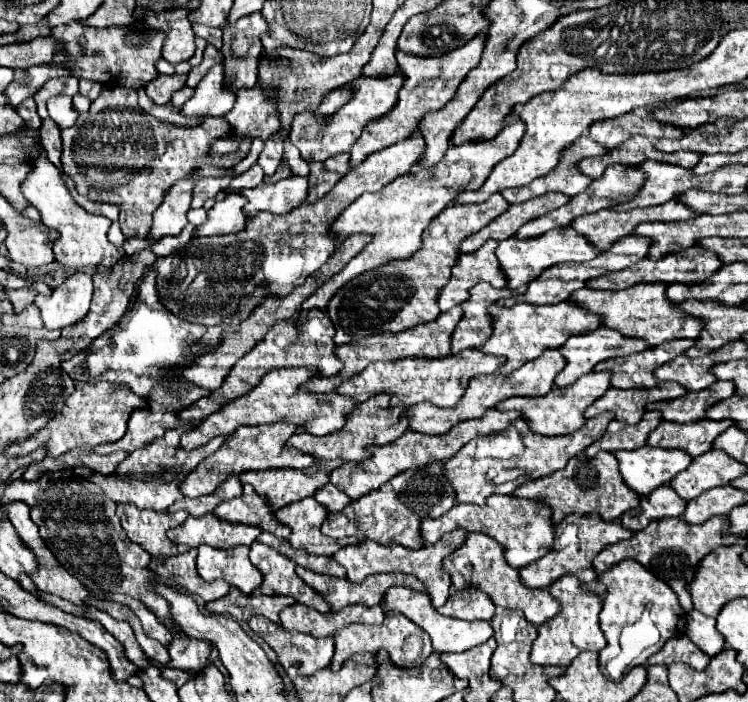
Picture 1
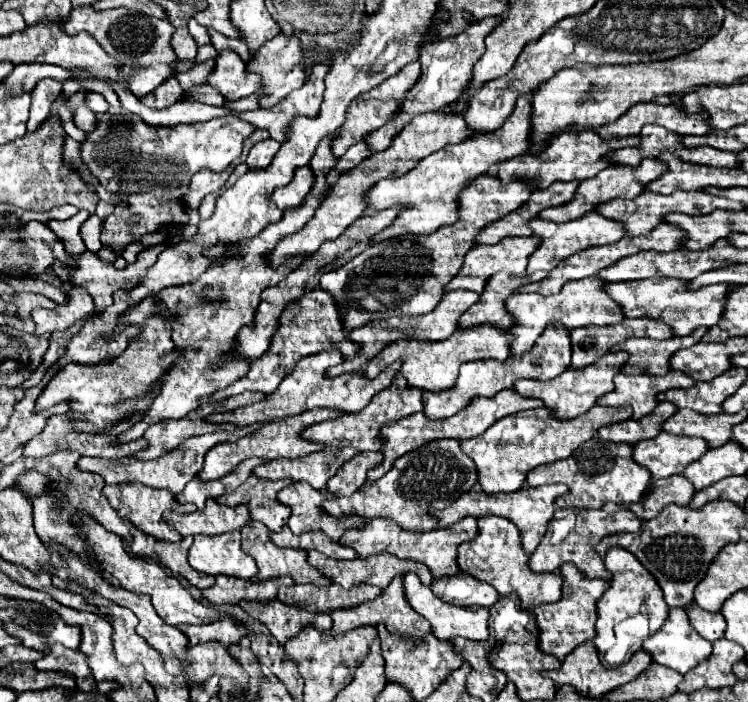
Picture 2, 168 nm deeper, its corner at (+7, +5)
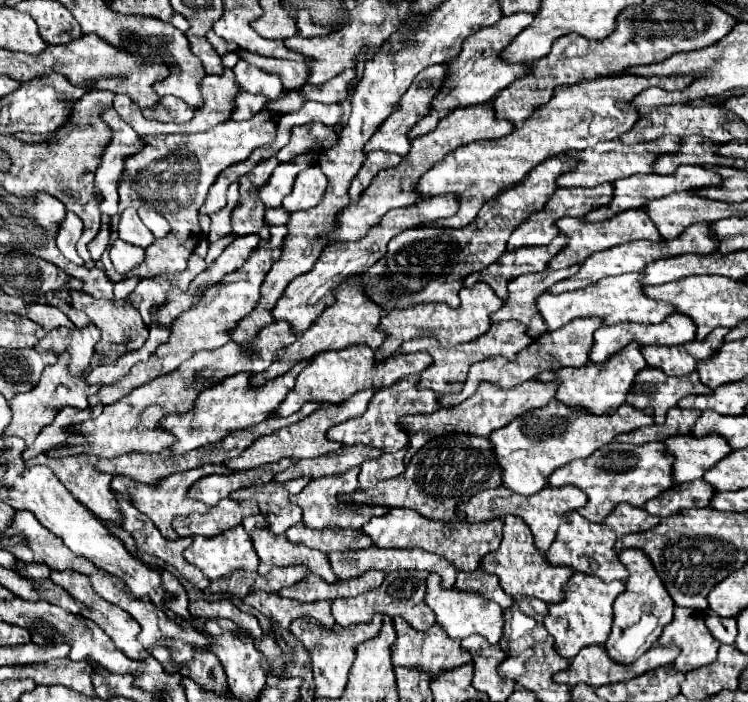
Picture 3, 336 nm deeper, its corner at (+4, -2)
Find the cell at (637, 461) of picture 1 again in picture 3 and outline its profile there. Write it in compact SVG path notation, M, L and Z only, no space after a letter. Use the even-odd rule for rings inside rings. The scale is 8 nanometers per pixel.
M707 434L703 438L687 436L671 436L663 442L671 454L675 454L673 478L675 482L693 482L703 478L711 466L731 454L731 446L727 446L725 438L719 434Z

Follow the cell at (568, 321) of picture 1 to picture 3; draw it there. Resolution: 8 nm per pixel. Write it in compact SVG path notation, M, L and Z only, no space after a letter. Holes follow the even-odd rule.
M623 274L623 276L613 276L613 278L603 278L603 282L597 282L595 286L587 286L583 290L575 292L565 292L565 294L543 294L537 300L537 308L541 316L545 318L549 330L557 330L565 326L567 322L575 318L603 318L603 324L613 326L621 322L639 322L639 324L659 324L667 316L671 316L675 310L667 306L665 302L651 302L643 294L643 274Z

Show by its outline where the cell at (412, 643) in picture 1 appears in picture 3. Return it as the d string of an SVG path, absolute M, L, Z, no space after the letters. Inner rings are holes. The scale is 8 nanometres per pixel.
M395 570L385 576L383 586L379 586L379 590L369 590L367 594L359 594L355 598L337 598L335 602L331 602L333 618L341 626L351 626L359 622L369 622L373 614L379 612L391 618L403 616L415 630L427 630L435 622L435 614L431 614L431 608L423 602L427 576L429 576L427 570Z

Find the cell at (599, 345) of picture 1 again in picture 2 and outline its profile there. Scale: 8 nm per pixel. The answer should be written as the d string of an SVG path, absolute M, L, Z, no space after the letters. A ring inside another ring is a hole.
M624 319L618 325L608 327L578 327L570 331L572 341L572 363L568 369L580 369L590 363L596 363L600 355L608 353L614 345L630 337L648 337L648 339L670 339L672 331L664 323L650 319Z

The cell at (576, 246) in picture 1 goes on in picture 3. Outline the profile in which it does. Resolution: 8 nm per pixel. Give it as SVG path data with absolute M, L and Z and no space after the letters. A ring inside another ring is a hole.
M627 210L623 214L615 214L613 218L609 218L605 222L587 222L583 216L561 218L561 222L557 226L569 238L569 244L551 260L549 268L553 268L553 270L557 270L557 268L569 268L573 264L583 264L591 254L607 250L607 248L613 248L613 246L623 244L623 242L631 242L631 240L661 242L659 230L655 230L655 224L651 222L651 218L647 218L645 210Z

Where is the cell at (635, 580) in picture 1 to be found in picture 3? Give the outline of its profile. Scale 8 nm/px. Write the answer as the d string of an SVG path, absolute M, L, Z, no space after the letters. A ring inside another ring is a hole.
M629 548L629 550L623 550L619 554L621 562L627 566L627 570L631 572L629 580L627 580L627 590L623 594L617 596L615 604L613 604L613 610L615 610L615 616L613 616L613 628L611 628L611 634L605 642L605 648L609 652L609 656L617 656L613 644L619 640L619 636L623 634L625 628L633 626L639 622L639 618L643 616L643 610L647 608L647 612L655 614L661 622L661 626L669 624L673 620L673 610L675 610L675 602L671 600L671 596L667 594L667 588L663 586L661 578L655 574L655 568L651 566L651 560L643 554L643 550L635 550L635 548Z

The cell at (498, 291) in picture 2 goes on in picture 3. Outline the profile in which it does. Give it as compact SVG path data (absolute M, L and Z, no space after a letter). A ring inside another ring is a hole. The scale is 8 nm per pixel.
M571 266L565 270L543 270L537 274L523 274L509 284L509 298L501 310L491 314L493 322L501 320L519 320L529 326L531 338L539 338L547 334L547 326L543 326L543 318L539 318L539 310L535 310L535 298L547 292L555 282L565 280L579 272L579 266Z

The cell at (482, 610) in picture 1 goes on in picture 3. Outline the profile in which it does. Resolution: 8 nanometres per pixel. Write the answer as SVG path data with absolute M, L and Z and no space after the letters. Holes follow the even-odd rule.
M485 570L459 572L455 588L457 590L467 590L467 592L477 592L477 594L497 602L501 608L511 608L513 606L513 598L509 594L505 594L505 590L501 590L499 578L495 578L495 574L487 574Z

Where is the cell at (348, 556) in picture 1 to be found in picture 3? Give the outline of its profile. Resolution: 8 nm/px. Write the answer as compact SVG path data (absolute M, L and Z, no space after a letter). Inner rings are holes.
M389 510L383 516L371 518L367 526L361 530L373 538L373 544L377 548L413 548L419 546L427 552L435 552L449 562L457 566L457 570L475 572L479 568L479 562L487 552L495 552L501 544L501 528L503 520L493 518L491 522L483 524L467 524L467 522L429 522L429 518L423 518L421 514L415 514L415 510Z

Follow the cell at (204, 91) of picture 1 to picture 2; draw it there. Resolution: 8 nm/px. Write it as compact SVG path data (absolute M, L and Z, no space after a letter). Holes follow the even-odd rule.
M220 51L212 75L208 75L206 83L216 87L230 103L234 99L252 95L260 87L260 77L248 75L246 63L234 51Z

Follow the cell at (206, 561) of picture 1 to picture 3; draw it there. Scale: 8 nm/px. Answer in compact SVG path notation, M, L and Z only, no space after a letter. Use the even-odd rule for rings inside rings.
M243 526L225 530L215 538L193 536L193 544L185 550L185 560L197 566L209 580L241 568L257 570L259 566L259 556Z

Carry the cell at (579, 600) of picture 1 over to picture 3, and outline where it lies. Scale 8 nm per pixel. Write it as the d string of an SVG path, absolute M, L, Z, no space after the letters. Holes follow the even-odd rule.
M573 572L569 582L565 584L565 600L551 604L549 616L545 618L545 628L555 638L555 652L565 658L573 658L583 646L605 644L613 620L613 602L623 590L625 584L619 580L603 582L601 578L595 578L591 574Z

